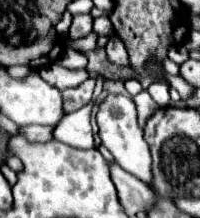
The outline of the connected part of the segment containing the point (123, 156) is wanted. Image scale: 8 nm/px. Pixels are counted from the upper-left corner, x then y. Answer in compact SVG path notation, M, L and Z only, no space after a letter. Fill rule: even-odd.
M107 95L107 99L99 105L97 125L99 125L101 145L105 145L111 151L117 165L123 167L127 173L135 175L137 179L141 179L155 193L155 187L151 185L151 153L143 139L143 131L137 125L137 109L133 99L125 95Z

